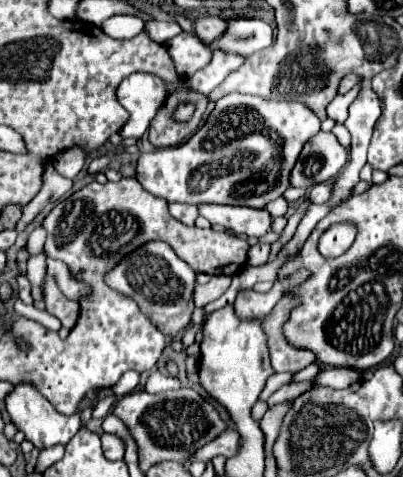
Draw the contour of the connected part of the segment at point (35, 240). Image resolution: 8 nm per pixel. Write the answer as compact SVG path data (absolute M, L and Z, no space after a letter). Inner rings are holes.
M36 228L36 230L30 234L30 238L28 238L28 244L26 244L26 250L28 250L28 254L30 254L30 256L34 256L34 254L40 254L40 252L44 252L44 250L42 250L42 246L44 246L44 240L46 240L46 232L42 232L42 228Z

